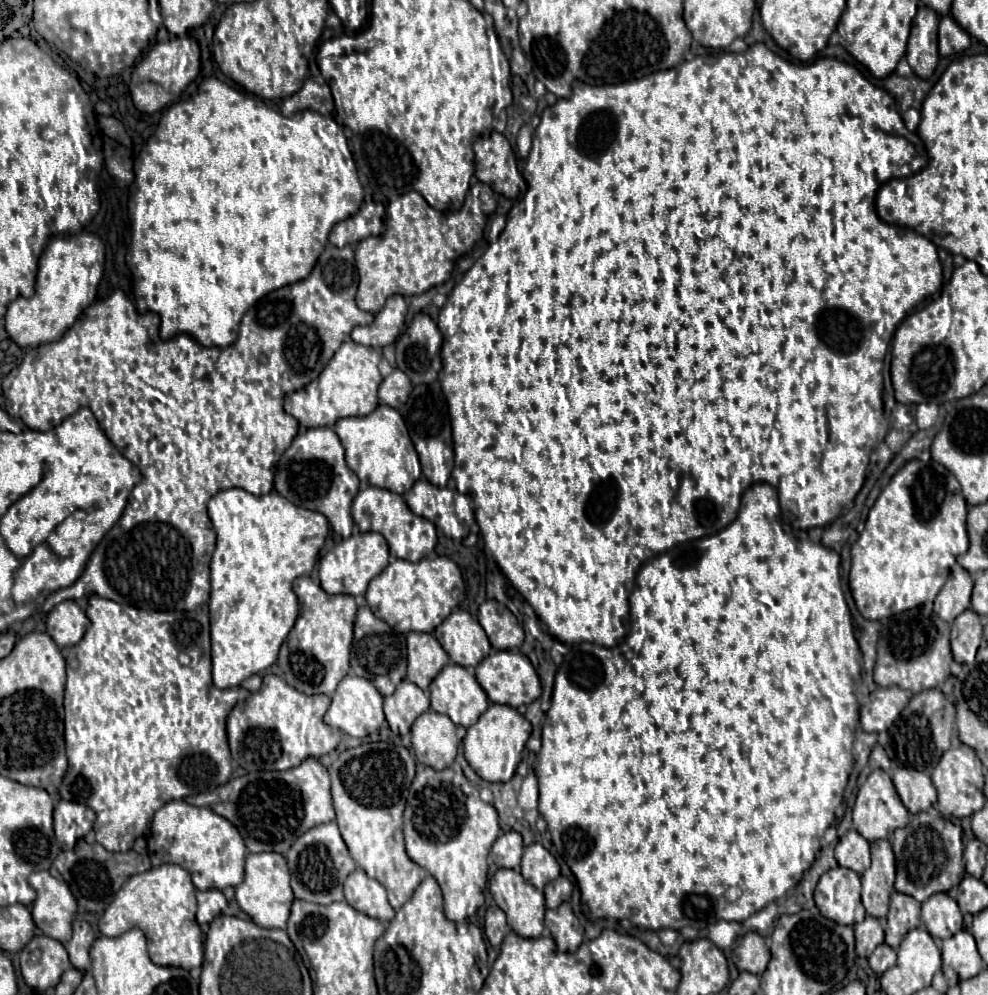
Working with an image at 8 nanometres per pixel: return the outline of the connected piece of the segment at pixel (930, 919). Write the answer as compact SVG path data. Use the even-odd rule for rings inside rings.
M935 893L923 903L921 921L935 939L947 939L963 929L963 917L957 901L945 893Z

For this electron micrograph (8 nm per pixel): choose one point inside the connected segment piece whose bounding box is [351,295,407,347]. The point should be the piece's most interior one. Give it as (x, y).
(388, 323)

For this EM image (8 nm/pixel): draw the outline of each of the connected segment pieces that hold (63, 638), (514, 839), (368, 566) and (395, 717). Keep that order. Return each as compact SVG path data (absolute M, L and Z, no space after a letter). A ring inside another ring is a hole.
M63 601L51 609L45 625L47 635L55 641L55 645L59 649L65 649L81 641L81 637L87 631L89 619L75 601Z
M517 831L501 833L489 851L489 857L497 867L509 867L509 869L519 867L521 855L523 855L523 839Z
M353 533L349 539L337 543L321 561L319 561L319 579L321 579L321 587L329 593L329 595L351 595L351 597L359 597L365 595L367 585L373 577L377 577L377 573L381 573L381 569L385 569L385 565L389 563L389 547L387 541L383 539L383 535L379 533Z
M403 679L391 697L385 697L385 719L395 735L407 735L413 721L429 711L429 697L413 685L409 679Z

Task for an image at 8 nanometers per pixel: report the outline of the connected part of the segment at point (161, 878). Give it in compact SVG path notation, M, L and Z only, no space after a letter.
M159 865L145 873L133 875L115 895L115 901L105 909L99 919L99 931L107 937L123 935L125 931L139 927L147 935L149 957L161 967L193 969L203 963L203 939L195 921L197 901L191 877L179 865Z

